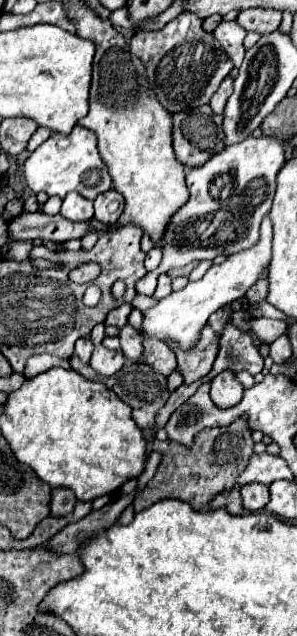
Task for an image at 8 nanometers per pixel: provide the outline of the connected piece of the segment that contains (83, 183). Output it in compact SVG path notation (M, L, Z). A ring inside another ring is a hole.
M74 126L72 134L68 136L54 132L42 146L38 146L30 154L30 158L24 164L24 176L28 188L34 194L46 192L48 196L60 196L60 198L76 190L84 198L94 200L98 194L108 192L108 188L112 188L112 178L96 148L96 134L82 126Z

